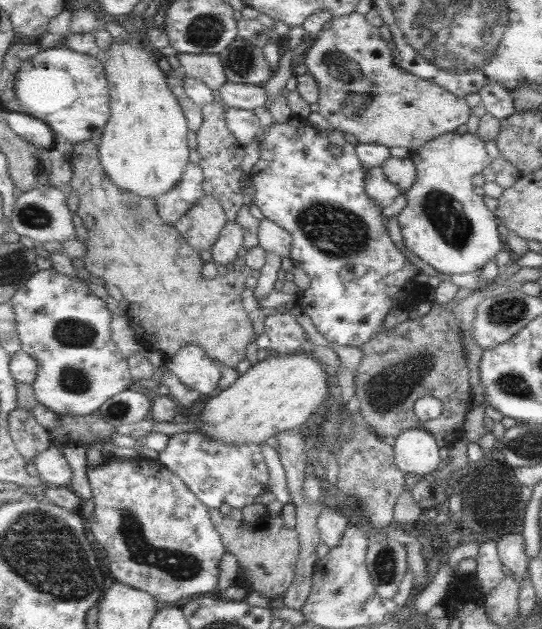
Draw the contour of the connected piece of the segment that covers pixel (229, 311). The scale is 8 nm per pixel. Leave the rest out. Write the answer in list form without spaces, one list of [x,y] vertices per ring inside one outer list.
[[[99,140],[77,143],[68,156],[74,171],[70,185],[79,201],[77,214],[87,229],[89,250],[83,259],[84,268],[92,276],[102,277],[109,285],[116,286],[123,298],[129,301],[128,314],[132,328],[145,349],[159,350],[168,359],[183,346],[195,344],[202,347],[209,357],[236,369],[237,363],[245,359],[249,343],[256,340],[255,327],[243,307],[241,293],[245,291],[245,281],[258,272],[245,265],[243,273],[241,269],[233,268],[224,276],[217,275],[213,279],[204,277],[202,271],[205,263],[199,251],[186,240],[175,224],[162,221],[155,198],[141,197],[111,182],[103,168],[98,146]]]

